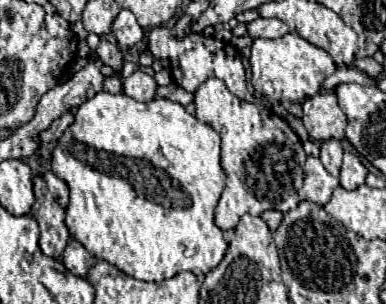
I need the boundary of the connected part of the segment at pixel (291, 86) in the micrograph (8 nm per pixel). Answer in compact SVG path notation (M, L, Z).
M285 34L277 40L255 38L251 46L251 72L253 86L257 92L274 102L302 103L305 98L321 90L321 82L335 72L335 62L331 56L301 38L299 34Z

